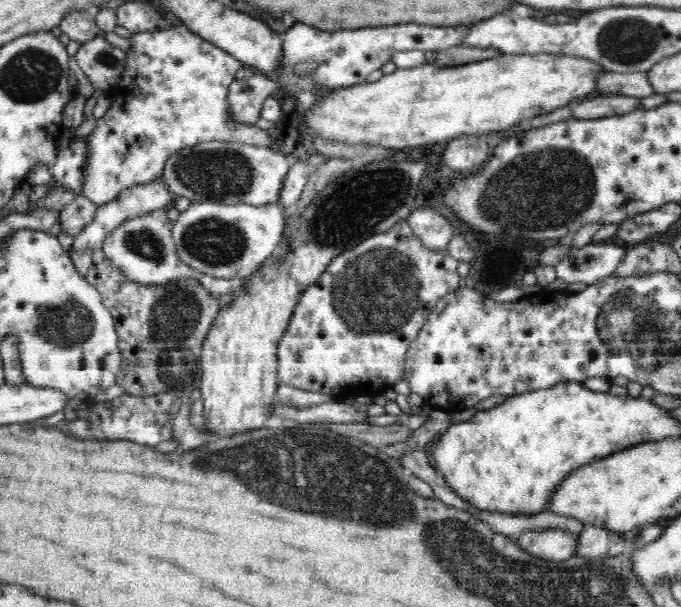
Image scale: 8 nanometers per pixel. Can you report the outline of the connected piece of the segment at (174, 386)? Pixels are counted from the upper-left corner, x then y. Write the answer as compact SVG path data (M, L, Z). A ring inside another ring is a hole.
M102 249L94 250L92 261L92 267L85 278L99 290L104 307L114 319L117 332L117 348L121 354L121 372L117 375L117 384L132 396L170 393L180 399L188 398L192 390L200 389L203 380L201 350L204 339L221 310L219 299L210 293L207 286L201 287L194 281L176 281L164 287L141 287L128 281L125 275L108 261Z

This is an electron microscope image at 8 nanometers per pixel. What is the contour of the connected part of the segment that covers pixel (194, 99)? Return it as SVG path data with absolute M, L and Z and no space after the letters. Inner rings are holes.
M186 25L133 34L132 48L120 79L106 91L109 98L106 114L97 119L96 127L87 135L88 158L81 189L89 201L104 205L136 185L150 184L161 176L169 155L206 141L234 142L283 154L278 148L272 148L274 141L268 131L234 117L226 98L229 98L229 86L236 80L234 75L244 65L228 51L216 47Z

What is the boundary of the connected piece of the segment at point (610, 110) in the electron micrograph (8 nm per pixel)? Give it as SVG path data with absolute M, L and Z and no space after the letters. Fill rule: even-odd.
M602 95L600 98L574 102L571 114L576 119L595 119L607 116L618 116L632 110L640 109L640 99L632 96Z

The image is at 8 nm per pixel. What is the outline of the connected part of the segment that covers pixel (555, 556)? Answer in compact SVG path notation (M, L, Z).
M564 527L528 531L515 540L528 554L545 558L547 561L566 561L567 558L576 556L579 544L578 533Z

